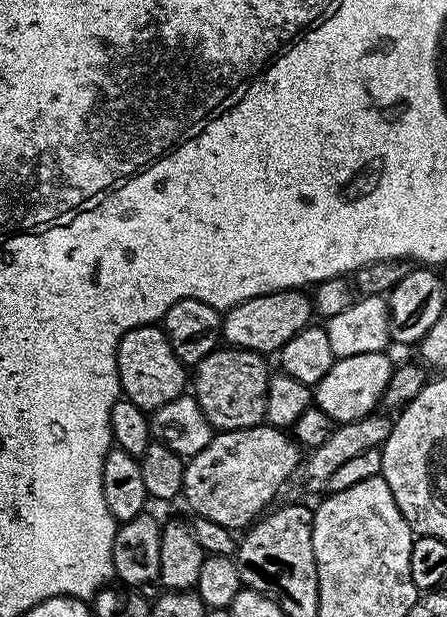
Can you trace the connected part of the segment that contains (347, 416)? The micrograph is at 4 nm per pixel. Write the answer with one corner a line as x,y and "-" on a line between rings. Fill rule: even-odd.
381,351
338,357
329,374
325,374
325,378
321,378
321,382
314,385
314,407
325,410
325,414
329,414
329,418
333,418
336,425
348,424
372,415
380,407
385,386
389,386
393,361
387,355
386,351

